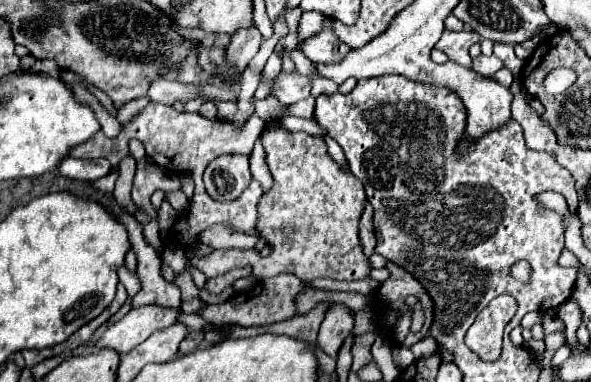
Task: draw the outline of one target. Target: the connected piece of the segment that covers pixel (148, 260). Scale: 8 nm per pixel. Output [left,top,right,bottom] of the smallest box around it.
[113,206,181,308]

